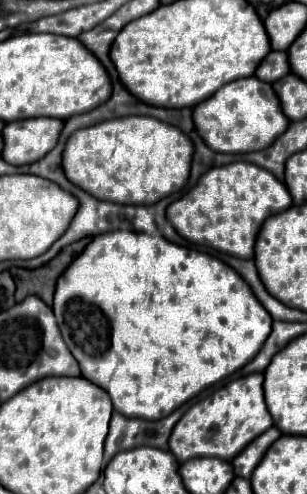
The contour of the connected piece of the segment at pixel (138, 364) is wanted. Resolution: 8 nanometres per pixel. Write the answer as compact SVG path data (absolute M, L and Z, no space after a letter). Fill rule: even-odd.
M113 231L113 233L103 233L95 237L85 247L85 251L57 279L53 311L67 347L71 349L73 357L81 367L81 375L109 393L115 411L121 411L121 413L125 411L123 415L139 417L139 419L163 419L171 415L177 407L181 407L183 403L199 395L203 389L219 383L221 379L241 369L259 353L259 347L263 347L263 339L267 339L267 335L271 333L271 323L273 323L267 309L257 301L251 287L241 279L241 275L235 269L231 269L229 265L225 265L223 261L219 261L209 253L179 247L175 243L169 243L161 235L147 235L147 233L135 233L135 231Z

